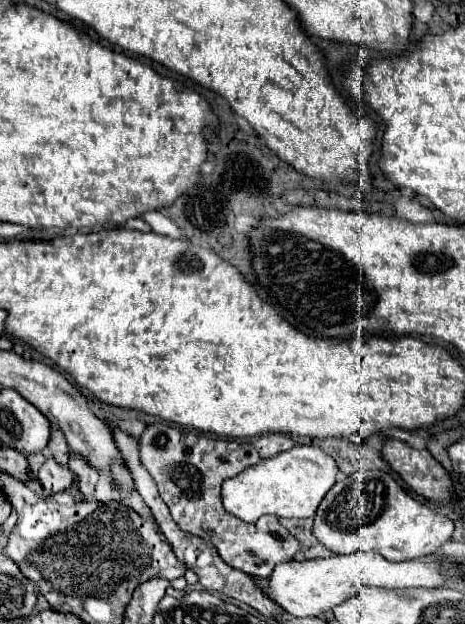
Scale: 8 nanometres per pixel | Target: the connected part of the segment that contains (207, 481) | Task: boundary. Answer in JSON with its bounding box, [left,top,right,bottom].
[139,424,301,578]

